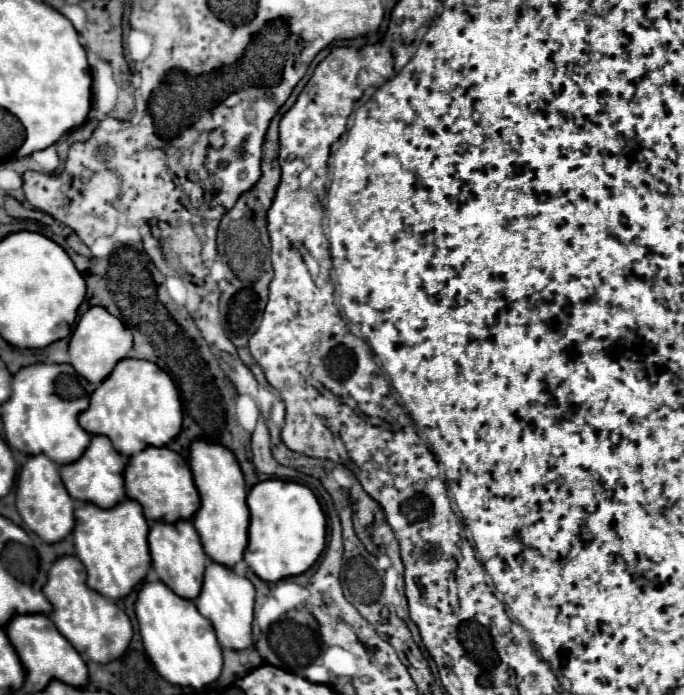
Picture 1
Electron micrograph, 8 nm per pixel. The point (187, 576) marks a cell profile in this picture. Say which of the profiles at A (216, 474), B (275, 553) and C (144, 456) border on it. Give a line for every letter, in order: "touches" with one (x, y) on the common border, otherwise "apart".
A: touches (200, 540)
B: apart
C: touches (171, 523)

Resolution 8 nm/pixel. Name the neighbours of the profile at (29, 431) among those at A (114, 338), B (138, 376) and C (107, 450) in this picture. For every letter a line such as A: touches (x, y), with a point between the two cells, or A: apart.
A: touches (81, 375)
B: touches (83, 411)
C: touches (80, 456)

